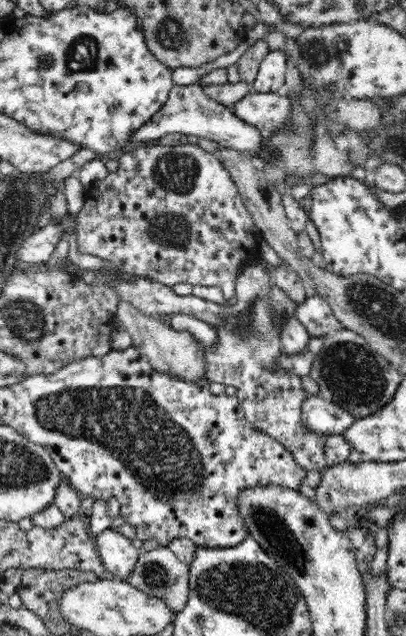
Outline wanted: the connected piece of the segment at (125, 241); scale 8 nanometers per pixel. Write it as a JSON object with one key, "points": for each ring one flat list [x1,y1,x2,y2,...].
{"points":[[158,143,140,146,132,152,124,153,118,159,118,169,110,172,103,180,86,190,82,209,77,214,77,246,80,253,96,255,107,259,117,269,136,276,145,276,166,285,174,287,176,283,188,283,188,285,204,285,204,287,220,287,223,297,233,301,235,296,235,281,241,270,256,258,258,241,262,240,262,233,256,227,253,217,243,204,237,185,234,183,230,172,224,167,219,157,206,152,198,144,178,144,175,146,162,146]]}

